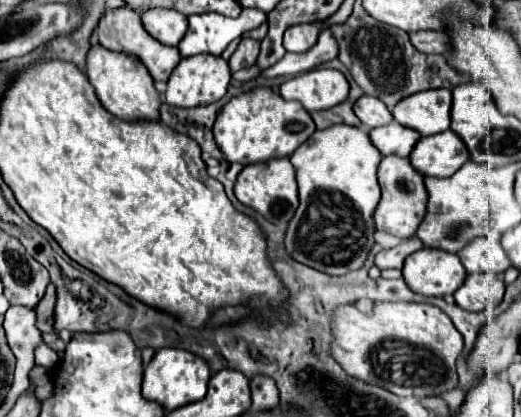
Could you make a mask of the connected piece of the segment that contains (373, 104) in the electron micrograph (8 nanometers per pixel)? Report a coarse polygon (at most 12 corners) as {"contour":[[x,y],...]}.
{"contour":[[361,96],[353,112],[367,128],[393,120],[389,108],[375,96]]}

